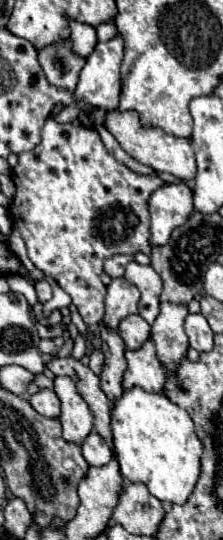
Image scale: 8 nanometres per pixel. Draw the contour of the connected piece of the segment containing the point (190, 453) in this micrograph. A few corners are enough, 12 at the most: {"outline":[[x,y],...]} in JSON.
{"outline":[[132,388],[112,408],[120,474],[162,502],[196,488],[186,410]]}

